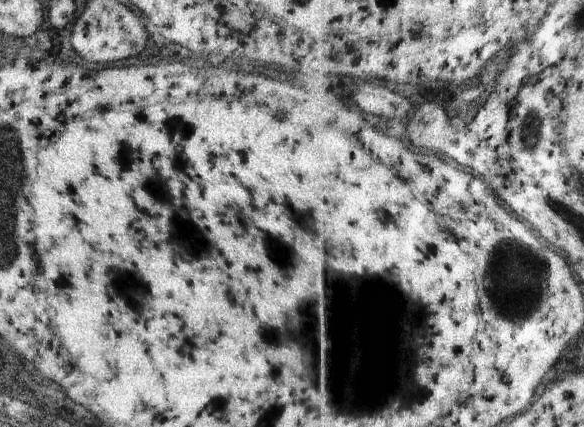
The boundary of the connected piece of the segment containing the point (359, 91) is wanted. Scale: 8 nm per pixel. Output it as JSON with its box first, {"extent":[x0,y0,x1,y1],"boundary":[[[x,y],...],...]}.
{"extent":[356,84,414,118],"boundary":[[[360,84],[356,86],[356,104],[372,114],[384,118],[410,118],[414,114],[414,106],[406,102],[406,98],[394,90],[376,86],[376,84]]]}

